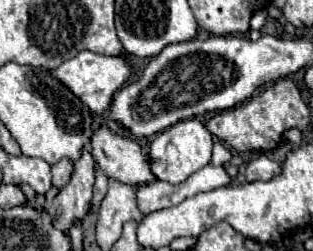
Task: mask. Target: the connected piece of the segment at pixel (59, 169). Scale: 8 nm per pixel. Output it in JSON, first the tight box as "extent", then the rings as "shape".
{"extent":[51,160,73,190],"shape":[[[61,160],[59,164],[53,164],[51,170],[53,170],[53,186],[55,186],[57,190],[61,190],[61,188],[65,188],[67,182],[71,180],[73,162],[71,162],[71,160]]]}

